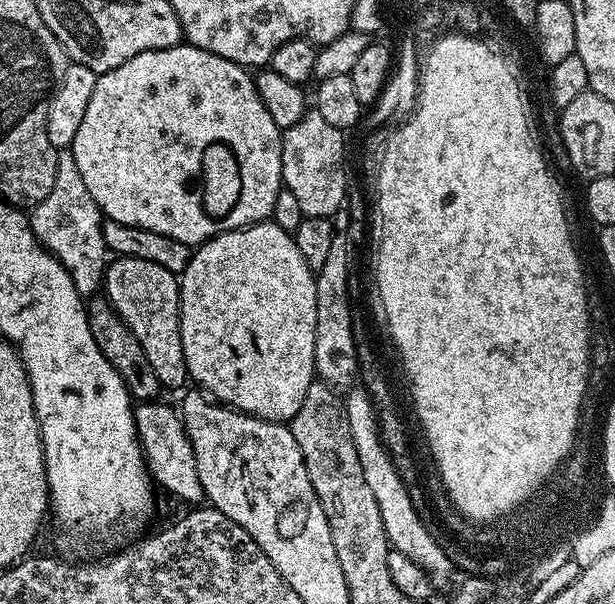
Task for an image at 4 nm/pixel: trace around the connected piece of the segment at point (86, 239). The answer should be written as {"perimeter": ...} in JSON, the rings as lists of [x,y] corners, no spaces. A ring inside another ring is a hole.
{"perimeter":[[[64,150],[56,156],[54,190],[50,190],[50,194],[46,194],[46,198],[36,206],[40,212],[35,208],[30,212],[36,220],[32,233],[40,232],[38,239],[41,244],[72,273],[81,293],[91,293],[92,284],[99,280],[101,283],[106,272],[104,225],[100,207],[94,198],[90,198],[90,190],[86,190],[86,182],[82,182],[82,173],[78,170],[78,162],[74,162],[72,151]]]}

